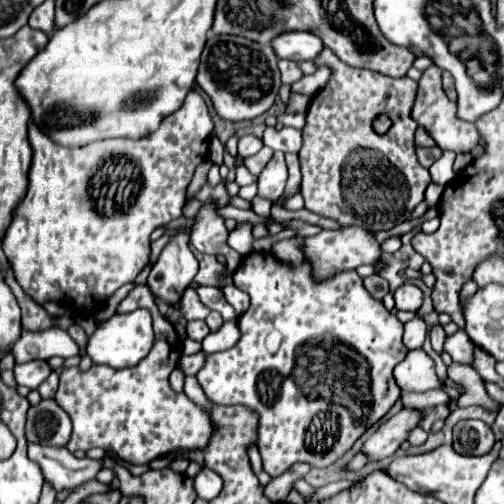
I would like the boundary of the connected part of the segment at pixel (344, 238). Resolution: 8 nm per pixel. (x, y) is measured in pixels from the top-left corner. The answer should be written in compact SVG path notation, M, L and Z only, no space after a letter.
M340 228L340 230L322 230L316 236L308 236L302 240L304 260L308 260L312 268L312 276L316 280L328 280L346 270L356 270L362 264L374 264L380 258L380 244L372 238L370 232L362 228Z

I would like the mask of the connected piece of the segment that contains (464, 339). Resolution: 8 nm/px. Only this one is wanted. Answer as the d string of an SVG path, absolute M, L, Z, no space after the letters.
M458 330L452 336L446 336L444 340L444 350L452 356L454 362L462 362L462 364L472 364L472 340L468 338L466 330Z

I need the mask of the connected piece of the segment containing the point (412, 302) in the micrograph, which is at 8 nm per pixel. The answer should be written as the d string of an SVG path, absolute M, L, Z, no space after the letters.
M402 284L400 288L396 288L394 292L394 300L396 300L396 308L398 310L412 310L416 312L422 306L422 290L414 284Z

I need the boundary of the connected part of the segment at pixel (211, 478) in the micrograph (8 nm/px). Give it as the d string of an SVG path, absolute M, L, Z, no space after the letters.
M206 466L194 476L194 490L204 500L212 500L216 494L220 494L220 488L222 488L222 478Z

